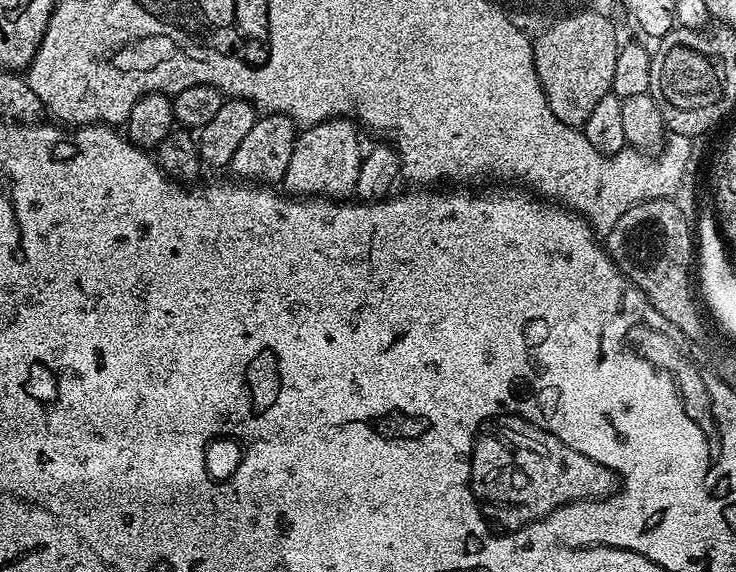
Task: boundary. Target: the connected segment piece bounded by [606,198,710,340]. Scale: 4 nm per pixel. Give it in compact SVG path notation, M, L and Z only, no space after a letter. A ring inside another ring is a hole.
M665 198L643 200L630 206L630 210L626 210L622 218L618 218L618 222L614 222L607 229L606 251L609 258L616 263L616 269L635 288L642 290L654 310L658 310L658 314L662 314L662 318L666 318L673 329L680 328L681 337L684 335L692 340L704 340L708 336L708 330L710 331L710 324L698 299L697 285L694 283L694 228L676 202L675 199Z

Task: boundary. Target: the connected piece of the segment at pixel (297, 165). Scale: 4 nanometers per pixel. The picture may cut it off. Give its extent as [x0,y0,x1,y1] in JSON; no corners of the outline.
[282,118,362,198]

